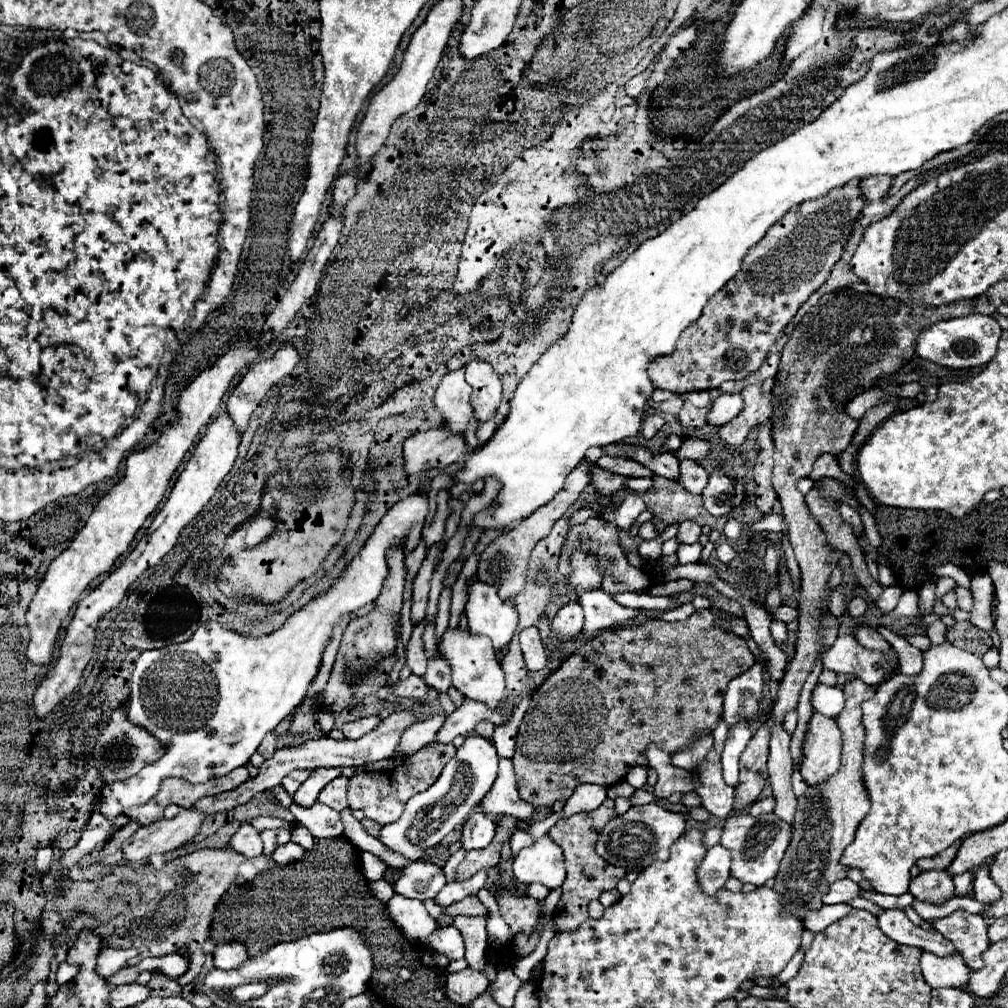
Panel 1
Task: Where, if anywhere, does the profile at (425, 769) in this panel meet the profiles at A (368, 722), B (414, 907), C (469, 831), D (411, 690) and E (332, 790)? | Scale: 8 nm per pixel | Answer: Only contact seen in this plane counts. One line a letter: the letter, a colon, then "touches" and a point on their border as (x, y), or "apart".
A: apart
B: apart
C: apart
D: apart
E: touches (346, 792)

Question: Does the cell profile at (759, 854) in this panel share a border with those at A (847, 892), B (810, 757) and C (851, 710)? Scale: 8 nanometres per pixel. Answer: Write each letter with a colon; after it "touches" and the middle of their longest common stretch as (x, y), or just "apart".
A: apart
B: apart
C: touches (783, 855)

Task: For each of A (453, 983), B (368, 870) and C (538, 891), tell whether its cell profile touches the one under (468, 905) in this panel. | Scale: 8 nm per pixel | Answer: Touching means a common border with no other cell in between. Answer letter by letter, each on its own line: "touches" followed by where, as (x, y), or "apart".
A: apart
B: apart
C: apart

